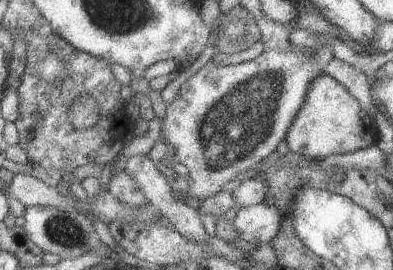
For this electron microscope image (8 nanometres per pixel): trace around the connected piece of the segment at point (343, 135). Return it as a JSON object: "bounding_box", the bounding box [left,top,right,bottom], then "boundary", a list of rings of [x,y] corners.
{"bounding_box":[285,73,377,160],"boundary":[[[320,73],[308,84],[303,102],[289,123],[285,142],[290,152],[317,160],[367,148],[377,142],[377,137],[377,129],[366,108],[338,81]]]}

